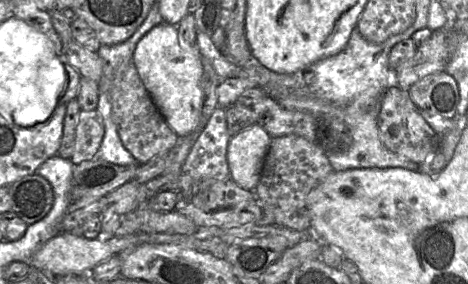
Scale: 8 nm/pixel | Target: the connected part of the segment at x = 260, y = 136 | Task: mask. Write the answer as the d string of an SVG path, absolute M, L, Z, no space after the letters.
M257 123L231 137L227 147L230 176L244 189L256 188L271 139Z

